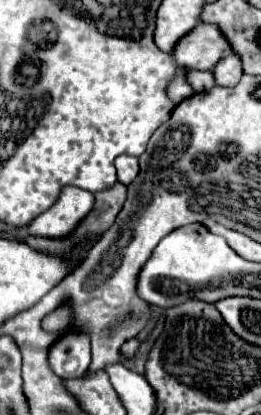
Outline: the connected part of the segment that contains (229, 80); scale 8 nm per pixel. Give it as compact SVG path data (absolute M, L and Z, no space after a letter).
M226 53L224 59L220 59L216 63L216 67L212 69L214 73L214 81L220 87L234 87L238 83L238 79L244 75L238 63L238 57L234 53Z

